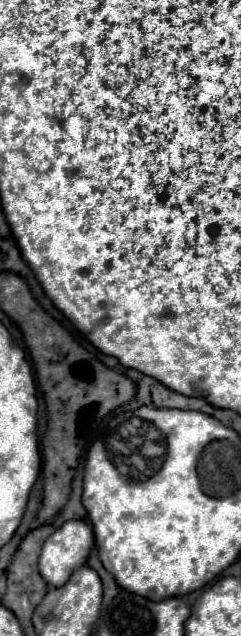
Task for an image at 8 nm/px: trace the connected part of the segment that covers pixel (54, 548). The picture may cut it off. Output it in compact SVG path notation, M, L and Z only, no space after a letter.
M65 521L43 543L39 557L41 577L53 587L67 583L71 573L87 563L93 541L93 531L87 521Z

